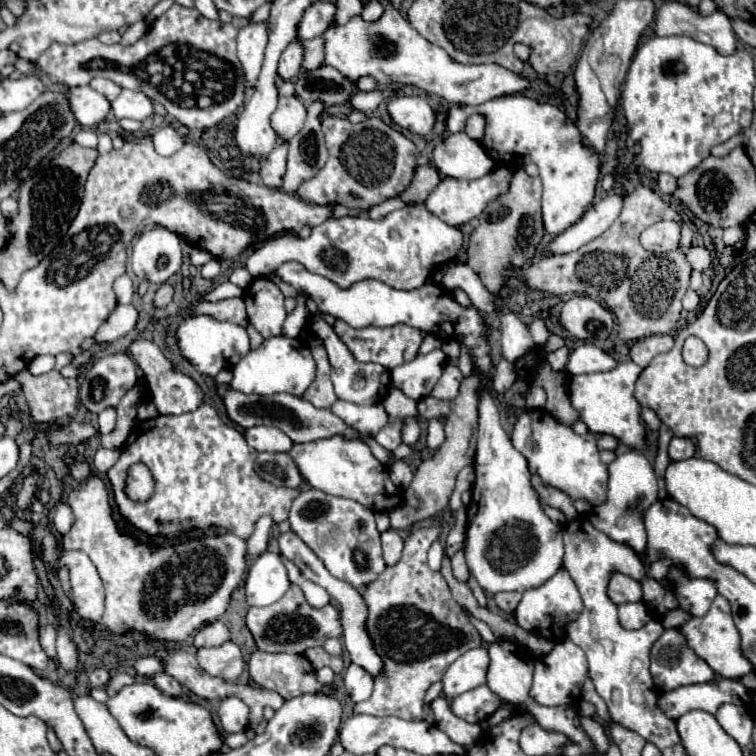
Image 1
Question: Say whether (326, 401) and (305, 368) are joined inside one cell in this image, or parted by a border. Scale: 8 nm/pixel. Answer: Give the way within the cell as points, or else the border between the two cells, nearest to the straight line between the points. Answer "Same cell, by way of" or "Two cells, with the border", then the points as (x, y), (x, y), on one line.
Two cells, with the border (302, 397), (305, 390), (311, 386), (316, 378), (316, 362), (312, 357), (310, 346)

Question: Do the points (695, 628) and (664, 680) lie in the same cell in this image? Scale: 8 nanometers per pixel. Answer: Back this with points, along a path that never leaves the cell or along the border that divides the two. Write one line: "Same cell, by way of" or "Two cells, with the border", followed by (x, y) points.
Two cells, with the border (678, 629), (686, 637), (687, 646), (690, 646), (691, 650), (694, 650), (695, 654), (699, 655), (699, 658), (707, 662), (715, 671), (716, 676)

